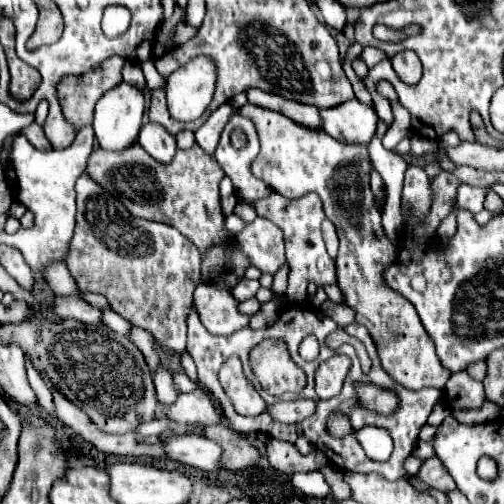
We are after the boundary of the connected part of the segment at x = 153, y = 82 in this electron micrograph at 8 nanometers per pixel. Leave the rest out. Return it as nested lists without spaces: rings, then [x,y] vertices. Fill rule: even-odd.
[[[152,61],[141,62],[140,67],[145,75],[148,89],[152,89],[152,91],[154,89],[164,89],[164,79],[160,77],[160,73],[158,73]]]

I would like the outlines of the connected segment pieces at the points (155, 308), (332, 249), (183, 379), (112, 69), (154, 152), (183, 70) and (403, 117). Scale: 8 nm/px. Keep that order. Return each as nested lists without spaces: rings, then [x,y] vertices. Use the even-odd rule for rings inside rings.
[[[88,175],[78,179],[76,193],[78,213],[66,267],[76,279],[80,291],[104,295],[110,303],[110,309],[120,313],[132,325],[150,331],[158,345],[182,353],[186,349],[188,305],[192,305],[192,293],[196,285],[200,285],[200,251],[172,225],[132,217],[116,197],[108,195],[106,189],[100,189],[100,185],[94,183]]]
[[[324,219],[324,223],[322,223],[322,233],[324,233],[324,241],[326,241],[328,255],[334,259],[334,257],[336,257],[336,251],[338,251],[338,237],[336,237],[336,229],[334,229],[332,221]]]
[[[182,369],[172,371],[172,373],[176,373],[176,387],[180,389],[180,393],[188,393],[188,391],[194,391],[194,389],[198,387],[198,383],[190,381],[190,379],[184,375],[184,371],[182,371]]]
[[[110,57],[100,67],[90,69],[80,77],[64,77],[56,87],[56,95],[62,107],[62,113],[68,121],[72,121],[74,131],[80,131],[86,125],[92,125],[94,105],[96,101],[110,91],[112,87],[122,83],[122,57]]]
[[[152,123],[142,125],[138,143],[158,163],[168,165],[174,159],[176,139],[166,129],[160,129],[160,125],[152,125]]]
[[[203,55],[168,75],[166,97],[170,115],[178,121],[198,119],[212,99],[214,77],[216,69],[212,69],[212,61]]]
[[[392,101],[392,111],[394,111],[394,125],[382,137],[382,145],[386,149],[394,149],[404,137],[408,137],[412,133],[408,109],[404,109],[398,101]]]

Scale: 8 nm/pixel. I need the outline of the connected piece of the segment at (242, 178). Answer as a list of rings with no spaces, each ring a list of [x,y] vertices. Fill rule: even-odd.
[[[234,115],[226,123],[226,127],[220,135],[220,143],[218,143],[218,149],[216,149],[216,161],[220,163],[224,173],[232,179],[234,189],[240,195],[244,195],[246,201],[248,199],[250,201],[252,199],[262,199],[268,193],[272,193],[272,187],[268,187],[264,181],[256,179],[250,171],[250,165],[258,157],[258,153],[260,153],[260,141],[258,141],[258,133],[256,133],[256,127],[254,127],[252,119]],[[236,127],[242,127],[244,133],[248,135],[248,145],[242,151],[236,151],[236,149],[230,147],[230,135],[232,129],[236,129]]]

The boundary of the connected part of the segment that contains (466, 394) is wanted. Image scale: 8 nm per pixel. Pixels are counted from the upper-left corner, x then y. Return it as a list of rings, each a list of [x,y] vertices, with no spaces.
[[[466,371],[450,375],[446,383],[446,397],[452,407],[480,407],[486,399],[482,383],[468,377]]]

